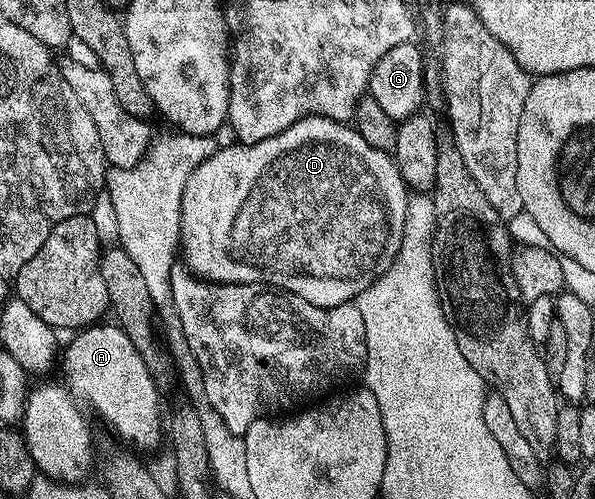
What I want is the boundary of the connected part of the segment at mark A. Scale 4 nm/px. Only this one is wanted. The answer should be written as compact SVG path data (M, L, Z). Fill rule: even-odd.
M96 323L93 325L87 326L85 329L80 329L78 332L74 334L75 337L71 342L66 342L65 348L61 353L61 361L63 357L63 377L67 380L67 389L63 385L58 385L57 382L51 381L48 385L39 385L30 390L27 395L27 402L25 403L25 407L23 408L23 416L21 418L21 432L23 435L23 442L25 443L25 447L29 451L29 455L33 459L33 463L35 464L36 470L44 478L58 481L60 483L79 483L84 480L83 477L87 472L91 469L91 429L87 426L87 421L83 418L83 413L79 410L79 405L75 402L75 397L80 397L83 401L88 401L89 404L95 408L95 413L100 417L101 420L104 421L105 424L108 425L109 428L112 429L113 432L116 433L117 436L120 437L123 441L128 441L131 445L136 445L139 449L151 449L155 444L158 443L159 437L161 441L161 413L159 417L159 389L160 386L157 384L154 377L151 376L151 372L149 371L149 367L145 363L145 359L142 355L137 351L137 347L133 347L133 339L129 339L129 335L125 335L125 331L119 328L118 324L110 323L111 325L107 325L108 323Z

